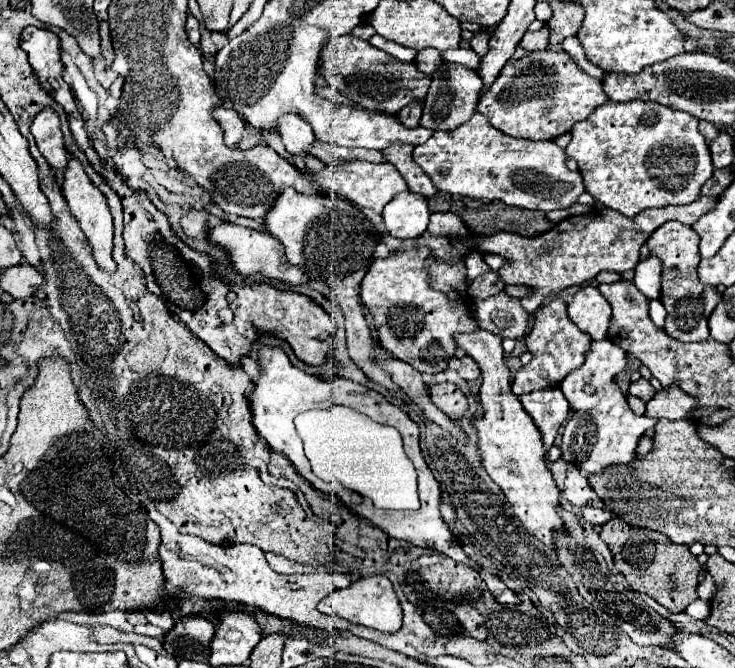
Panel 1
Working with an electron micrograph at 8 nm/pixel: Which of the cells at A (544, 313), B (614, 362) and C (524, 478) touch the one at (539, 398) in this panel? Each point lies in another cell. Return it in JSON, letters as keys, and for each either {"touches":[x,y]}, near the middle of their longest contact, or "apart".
{"A":{"touches":[539,389]},"B":{"touches":[568,403]},"C":{"touches":[533,422]}}

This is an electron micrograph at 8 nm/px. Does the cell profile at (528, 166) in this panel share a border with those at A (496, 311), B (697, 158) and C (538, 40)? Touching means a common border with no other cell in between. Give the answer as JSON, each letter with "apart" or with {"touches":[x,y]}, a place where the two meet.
{"A":"apart","B":{"touches":[582,179]},"C":"apart"}

